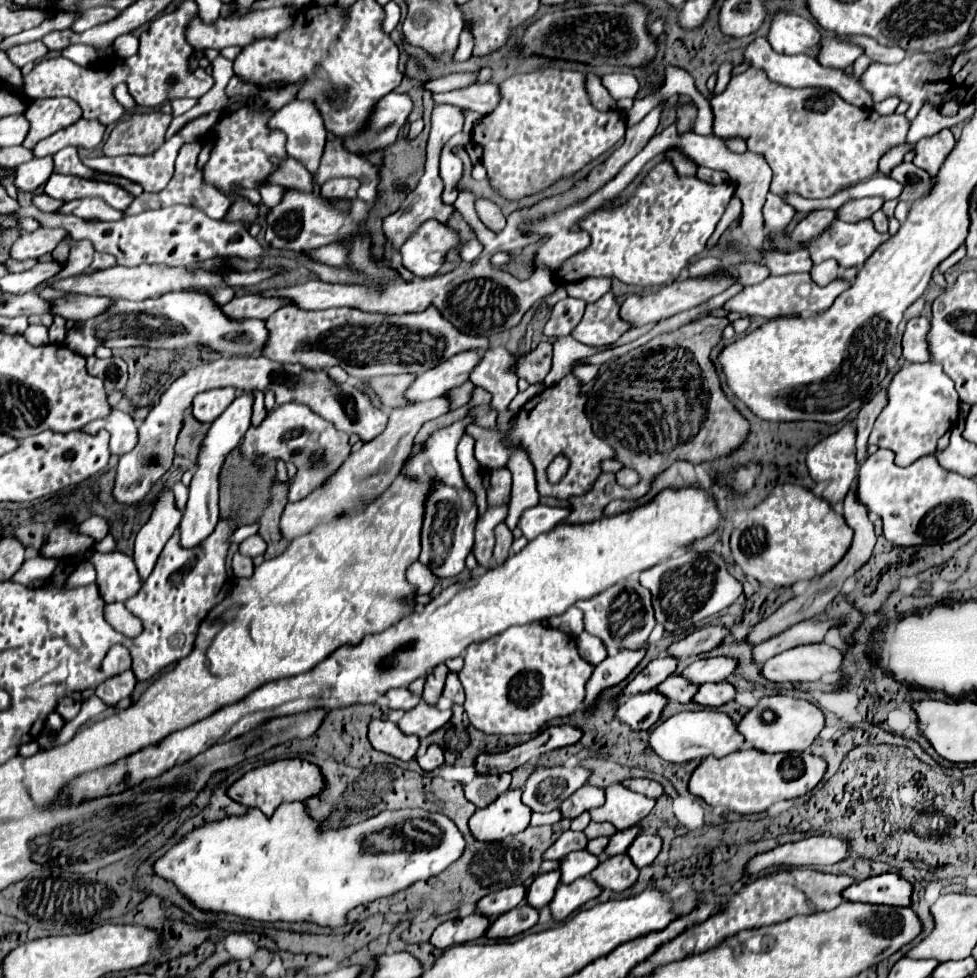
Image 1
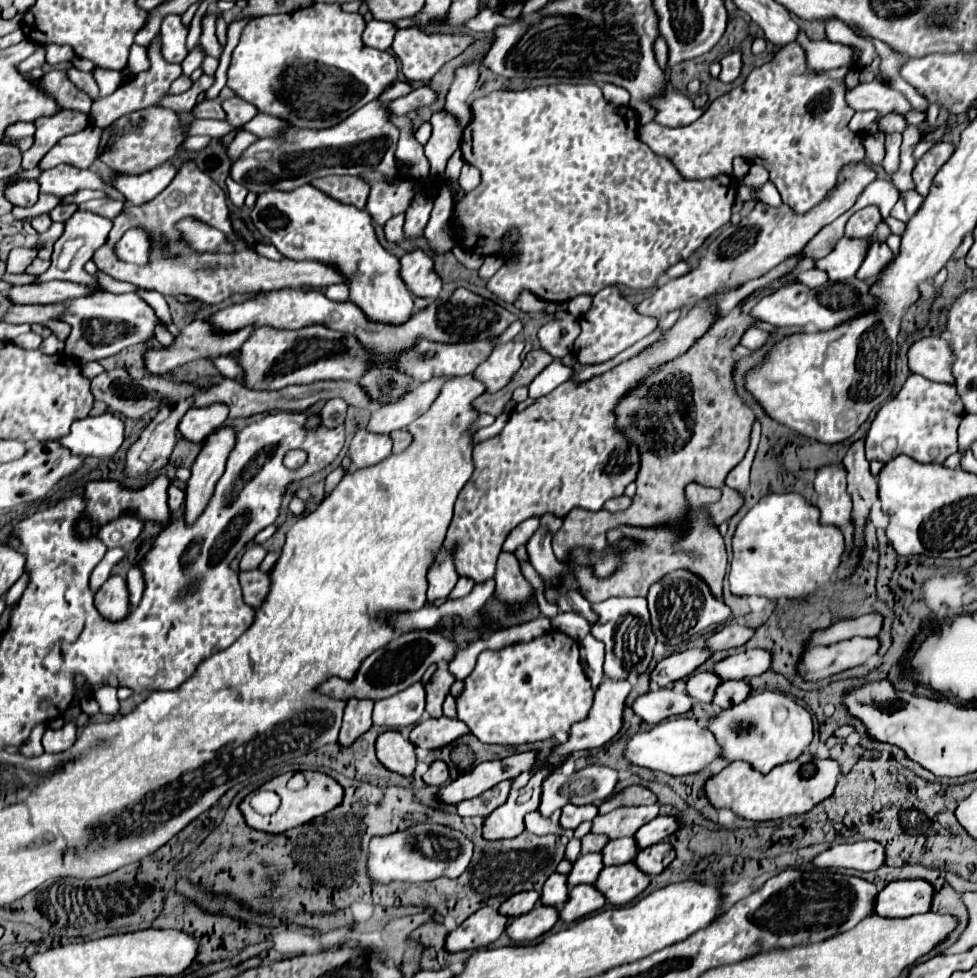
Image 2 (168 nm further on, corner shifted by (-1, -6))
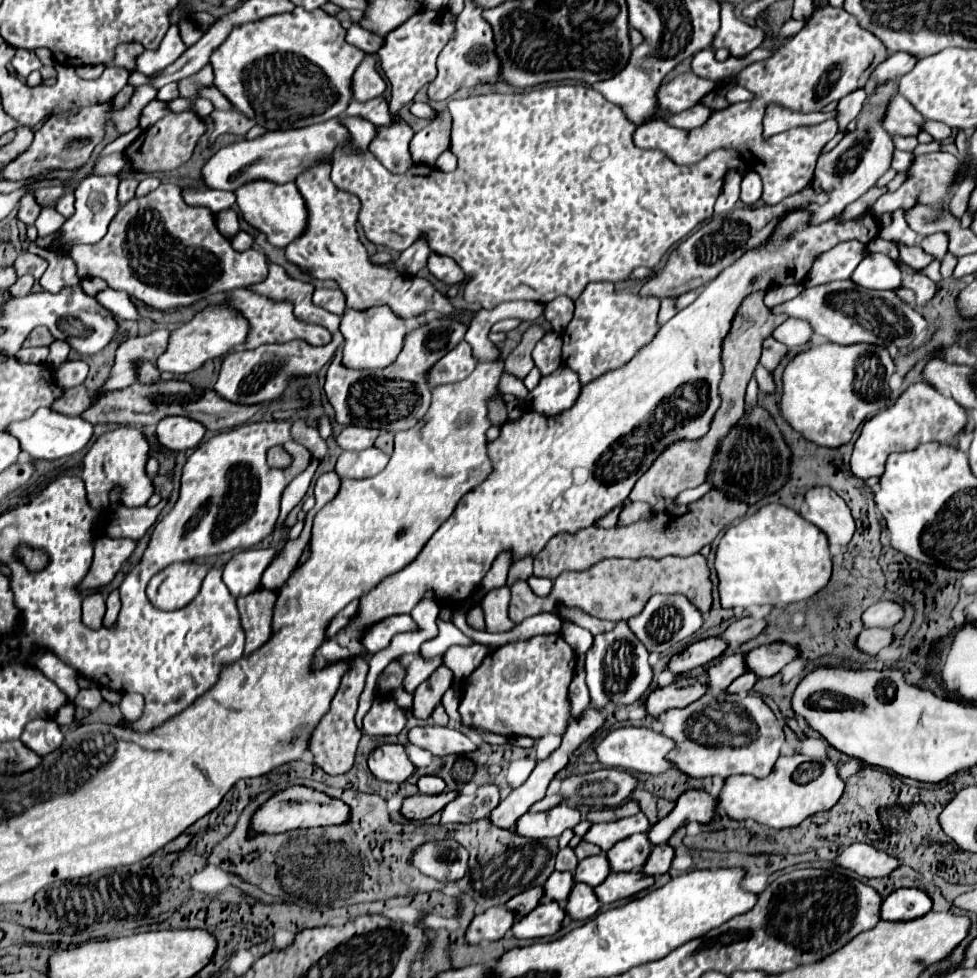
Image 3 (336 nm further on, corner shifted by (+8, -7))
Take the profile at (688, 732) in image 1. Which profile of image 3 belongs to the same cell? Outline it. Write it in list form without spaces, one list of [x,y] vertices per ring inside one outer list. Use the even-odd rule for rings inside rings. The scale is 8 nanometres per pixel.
[[[621,727],[611,733],[607,733],[601,743],[595,747],[597,761],[605,767],[621,767],[621,769],[633,769],[643,773],[663,773],[667,769],[673,769],[673,765],[665,759],[665,755],[673,749],[673,741],[643,727]]]

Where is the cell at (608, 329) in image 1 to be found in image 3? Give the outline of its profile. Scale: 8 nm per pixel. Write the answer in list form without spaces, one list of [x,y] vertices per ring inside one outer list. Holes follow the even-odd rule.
[[[601,281],[601,283],[589,283],[581,297],[575,301],[575,317],[569,323],[569,327],[563,331],[563,363],[571,371],[579,375],[581,387],[585,383],[591,383],[593,379],[605,375],[605,371],[613,371],[617,367],[623,367],[645,347],[645,343],[653,341],[653,335],[661,329],[657,323],[657,313],[659,313],[661,301],[657,297],[641,297],[633,293],[617,293],[613,289],[613,283]]]

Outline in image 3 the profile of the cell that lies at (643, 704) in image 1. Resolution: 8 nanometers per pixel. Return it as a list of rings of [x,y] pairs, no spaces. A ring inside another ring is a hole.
[[[681,677],[667,687],[655,689],[647,697],[645,705],[653,717],[659,717],[669,709],[687,707],[687,703],[697,701],[705,693],[707,693],[707,685],[699,677]]]

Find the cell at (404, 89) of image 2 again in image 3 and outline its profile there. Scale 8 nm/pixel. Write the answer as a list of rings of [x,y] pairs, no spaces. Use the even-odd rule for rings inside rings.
[[[367,53],[351,77],[353,99],[369,101],[385,91],[385,81],[375,71],[375,53]]]

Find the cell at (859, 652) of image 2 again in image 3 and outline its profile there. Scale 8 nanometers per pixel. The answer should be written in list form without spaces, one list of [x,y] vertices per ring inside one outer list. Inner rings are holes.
[[[873,627],[873,629],[863,629],[863,631],[861,631],[861,635],[857,637],[857,647],[859,647],[863,653],[877,655],[883,647],[891,645],[891,641],[893,641],[893,629]]]

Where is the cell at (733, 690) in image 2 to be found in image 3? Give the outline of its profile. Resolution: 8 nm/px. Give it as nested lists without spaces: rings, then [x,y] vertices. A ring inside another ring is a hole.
[[[745,673],[745,675],[741,675],[737,681],[733,681],[729,687],[727,687],[727,691],[729,693],[739,693],[739,691],[751,691],[753,689],[753,685],[757,683],[757,675],[755,673]]]

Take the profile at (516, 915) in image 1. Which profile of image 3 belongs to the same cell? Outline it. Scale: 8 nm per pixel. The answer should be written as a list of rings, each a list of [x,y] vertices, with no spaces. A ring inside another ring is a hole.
[[[543,899],[535,911],[521,917],[513,925],[513,935],[517,939],[541,939],[541,937],[553,937],[561,931],[565,919],[565,909],[551,899]]]

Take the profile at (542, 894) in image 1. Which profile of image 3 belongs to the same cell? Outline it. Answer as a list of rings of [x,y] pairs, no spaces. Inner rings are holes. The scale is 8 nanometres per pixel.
[[[555,871],[555,873],[551,873],[551,877],[545,883],[545,897],[565,905],[573,885],[575,885],[573,873],[559,873],[559,871]]]

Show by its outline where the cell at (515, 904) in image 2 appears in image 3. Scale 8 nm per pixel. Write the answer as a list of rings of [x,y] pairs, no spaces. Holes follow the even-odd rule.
[[[531,887],[529,891],[523,891],[521,895],[515,895],[507,903],[507,909],[517,913],[519,917],[525,917],[527,913],[531,913],[539,905],[541,897],[543,897],[543,887]]]

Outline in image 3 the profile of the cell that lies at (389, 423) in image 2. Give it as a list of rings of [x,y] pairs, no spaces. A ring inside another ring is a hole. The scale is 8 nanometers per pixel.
[[[349,425],[337,435],[335,441],[343,451],[363,451],[363,449],[373,445],[377,435],[379,435],[377,429],[365,429],[365,427]]]

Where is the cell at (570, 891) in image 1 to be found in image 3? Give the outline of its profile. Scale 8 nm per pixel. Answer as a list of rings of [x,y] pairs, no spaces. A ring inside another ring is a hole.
[[[577,883],[567,899],[567,915],[573,919],[591,919],[601,909],[601,903],[593,891],[593,887],[585,883]]]

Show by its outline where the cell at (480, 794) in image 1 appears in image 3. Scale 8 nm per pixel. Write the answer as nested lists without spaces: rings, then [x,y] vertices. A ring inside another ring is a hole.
[[[481,785],[471,795],[457,795],[441,813],[441,825],[471,823],[487,817],[499,805],[499,789],[495,785]]]

